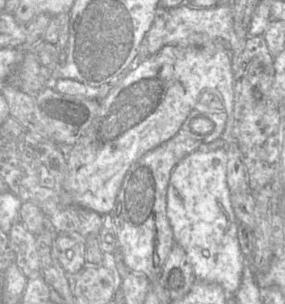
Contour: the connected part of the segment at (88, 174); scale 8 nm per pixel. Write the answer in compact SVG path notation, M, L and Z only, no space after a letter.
M222 43L203 47L168 45L140 64L100 101L100 109L86 132L66 149L65 190L79 206L110 214L124 177L134 162L173 138L207 89L220 92L225 111L233 116L234 70L229 48Z

